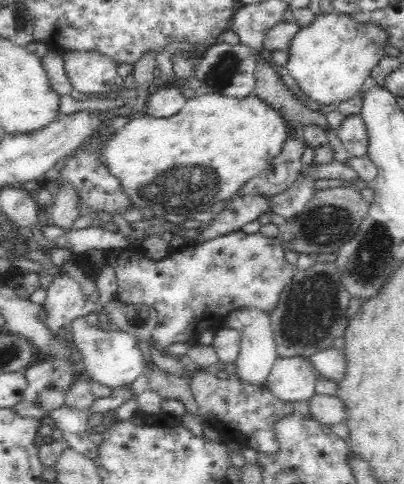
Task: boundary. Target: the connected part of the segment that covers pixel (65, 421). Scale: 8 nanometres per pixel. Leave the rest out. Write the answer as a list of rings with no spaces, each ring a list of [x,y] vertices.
[[[63,407],[50,411],[48,416],[54,419],[56,427],[60,429],[63,439],[66,439],[70,448],[85,455],[93,462],[98,461],[98,447],[90,440],[87,428],[87,419],[90,416],[87,410]]]

